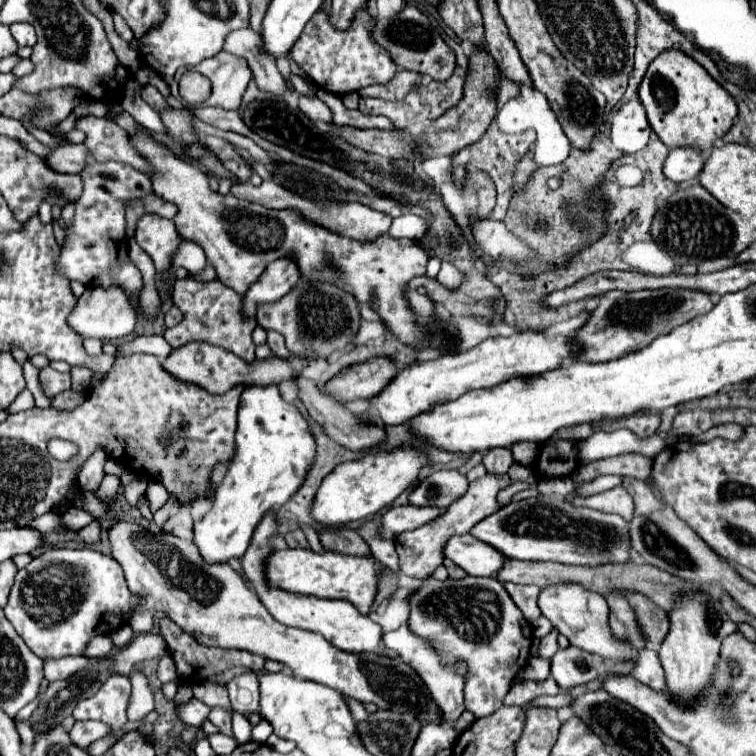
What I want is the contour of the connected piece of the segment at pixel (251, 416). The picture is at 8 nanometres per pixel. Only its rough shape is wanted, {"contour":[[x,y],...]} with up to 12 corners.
{"contour":[[276,385],[246,387],[236,453],[194,525],[204,561],[246,553],[316,441]]}

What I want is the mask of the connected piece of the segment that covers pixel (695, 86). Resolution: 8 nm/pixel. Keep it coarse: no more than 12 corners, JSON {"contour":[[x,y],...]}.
{"contour":[[670,49],[640,83],[666,147],[708,151],[734,125],[732,95]]}

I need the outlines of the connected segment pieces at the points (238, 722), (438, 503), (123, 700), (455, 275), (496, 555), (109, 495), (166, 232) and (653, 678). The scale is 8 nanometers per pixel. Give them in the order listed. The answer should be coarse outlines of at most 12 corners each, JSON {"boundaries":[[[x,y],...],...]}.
{"boundaries":[[[233,713],[232,729],[238,743],[250,741],[252,725],[244,715]],[[436,471],[410,493],[418,507],[446,509],[468,489],[458,471]],[[110,677],[78,701],[74,719],[120,729],[130,699],[128,677]],[[442,263],[438,279],[442,285],[456,289],[464,275],[452,269],[452,263]],[[472,535],[452,537],[444,557],[468,575],[496,577],[504,553]],[[105,475],[97,497],[110,504],[117,494],[119,477]],[[148,213],[134,239],[156,271],[172,267],[180,235],[172,221]],[[638,651],[630,675],[652,689],[664,689],[656,651]]]}

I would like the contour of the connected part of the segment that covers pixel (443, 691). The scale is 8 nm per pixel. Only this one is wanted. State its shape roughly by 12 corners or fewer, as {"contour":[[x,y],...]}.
{"contour":[[408,625],[382,645],[428,685],[442,723],[464,711],[464,677]]}

